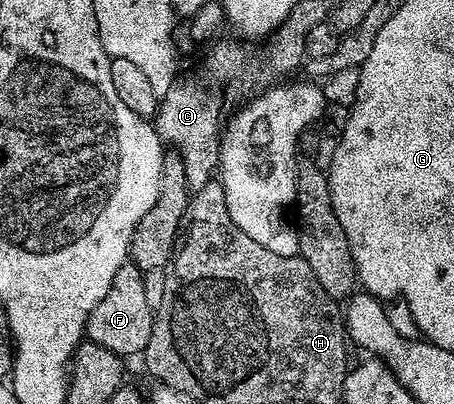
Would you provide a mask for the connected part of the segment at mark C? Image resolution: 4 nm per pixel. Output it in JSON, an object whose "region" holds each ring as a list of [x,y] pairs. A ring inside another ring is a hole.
{"region":[[[236,36],[215,39],[206,49],[207,56],[200,62],[198,76],[183,73],[175,77],[172,86],[162,99],[153,118],[154,129],[162,142],[183,157],[185,176],[191,191],[204,188],[213,181],[219,169],[221,154],[222,106],[224,90],[235,74],[246,75],[252,68],[249,46]],[[172,145],[172,146],[170,146]]]}

